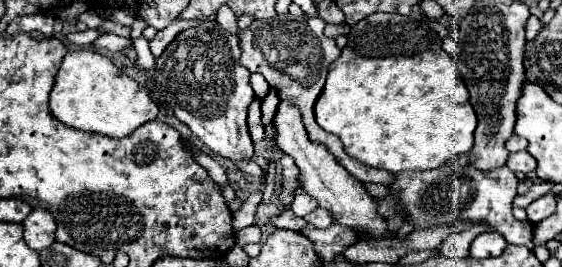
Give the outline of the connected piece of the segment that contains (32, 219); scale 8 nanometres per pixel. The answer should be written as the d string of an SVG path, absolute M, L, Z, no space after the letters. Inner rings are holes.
M33 209L29 217L23 221L25 241L31 249L41 251L55 241L55 219L45 209Z

